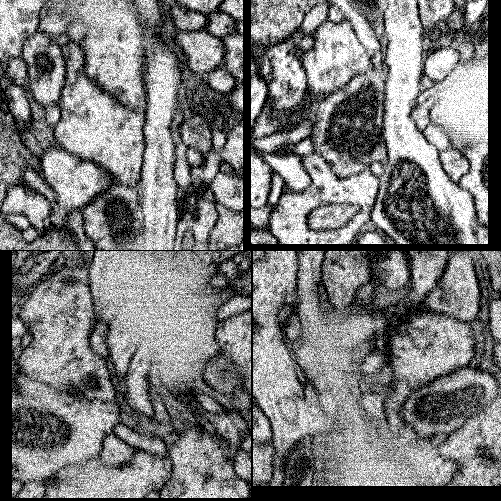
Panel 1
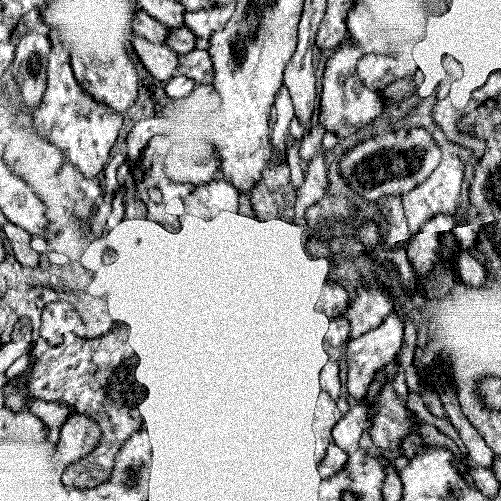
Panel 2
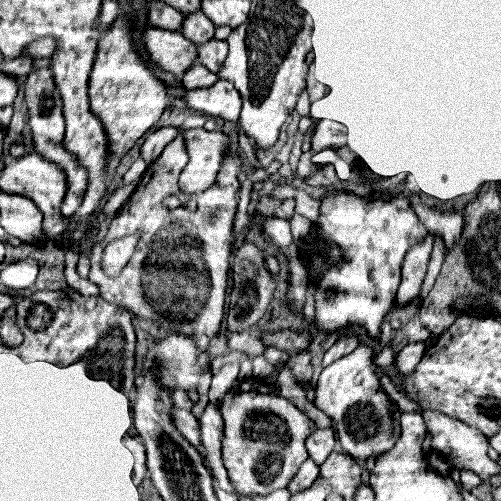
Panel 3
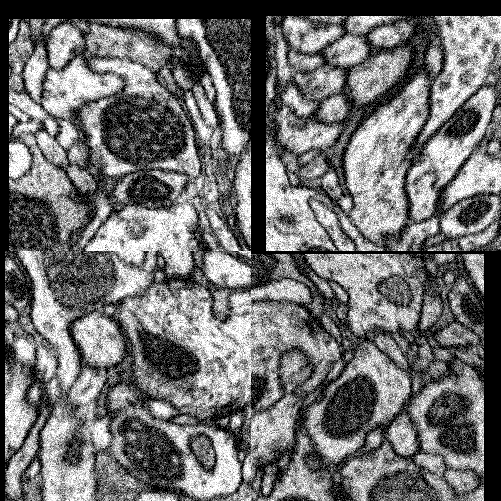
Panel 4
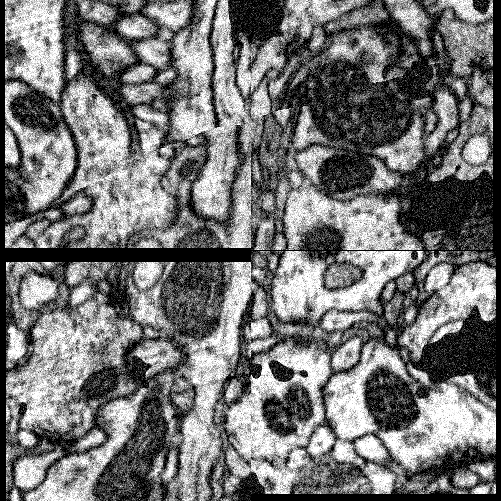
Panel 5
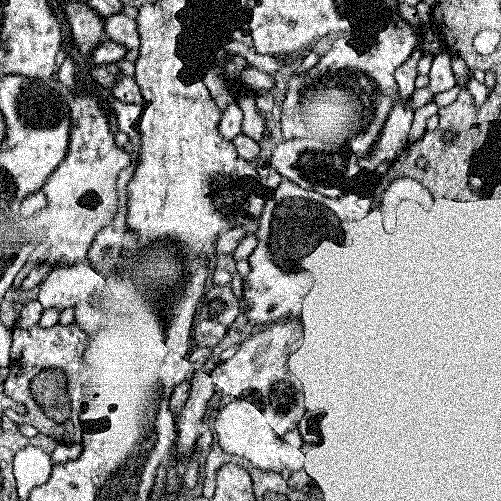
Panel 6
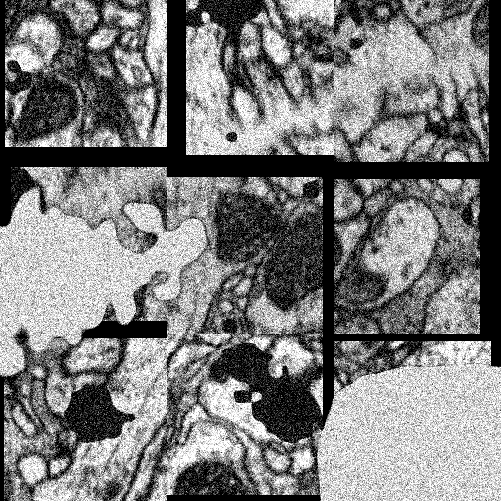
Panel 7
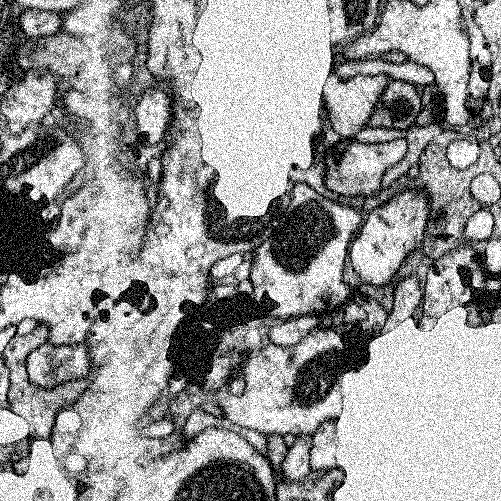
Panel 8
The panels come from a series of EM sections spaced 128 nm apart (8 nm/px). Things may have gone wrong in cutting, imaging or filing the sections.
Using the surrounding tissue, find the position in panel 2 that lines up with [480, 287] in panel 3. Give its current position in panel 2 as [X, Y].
[493, 270]

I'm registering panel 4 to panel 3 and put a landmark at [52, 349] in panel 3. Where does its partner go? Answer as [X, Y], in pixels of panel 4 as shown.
[192, 333]

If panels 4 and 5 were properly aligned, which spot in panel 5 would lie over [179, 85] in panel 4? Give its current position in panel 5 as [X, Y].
[309, 48]

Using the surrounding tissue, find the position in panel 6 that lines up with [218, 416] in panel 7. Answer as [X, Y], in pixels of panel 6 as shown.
[237, 448]

